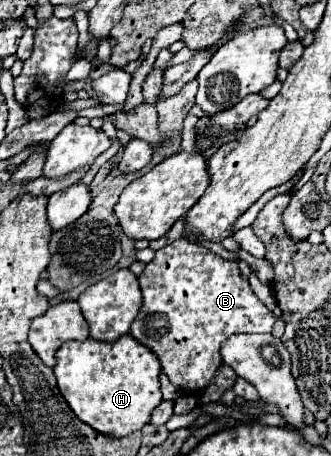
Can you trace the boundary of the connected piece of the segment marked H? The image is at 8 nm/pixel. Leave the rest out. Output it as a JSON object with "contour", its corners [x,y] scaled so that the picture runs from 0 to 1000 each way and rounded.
{"contour":[[[396,732],[353,750],[299,750],[263,741],[251,750],[196,750],[172,776],[166,825],[178,855],[227,912],[317,956],[372,961],[426,943],[456,921],[456,904],[492,882],[486,873],[486,794],[474,776],[426,759]]]}

